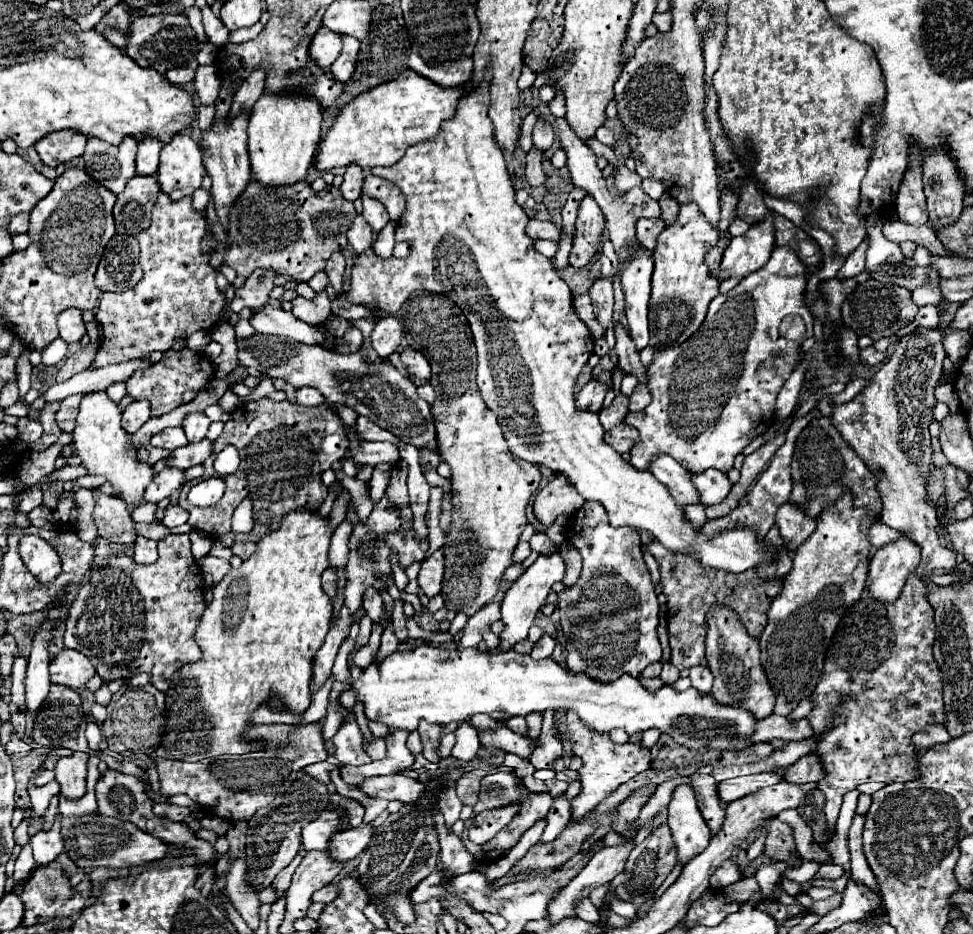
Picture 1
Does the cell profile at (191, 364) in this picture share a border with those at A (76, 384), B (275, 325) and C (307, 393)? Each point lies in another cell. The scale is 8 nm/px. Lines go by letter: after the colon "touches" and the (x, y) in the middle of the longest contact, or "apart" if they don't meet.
A: touches (137, 370)
B: apart
C: apart

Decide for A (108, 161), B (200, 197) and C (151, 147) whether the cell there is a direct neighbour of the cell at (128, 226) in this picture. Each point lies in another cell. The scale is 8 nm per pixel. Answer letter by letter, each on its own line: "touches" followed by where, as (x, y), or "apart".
A: touches (126, 184)
B: apart
C: touches (146, 175)

